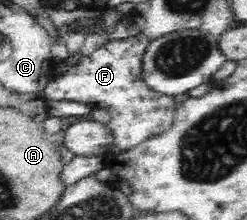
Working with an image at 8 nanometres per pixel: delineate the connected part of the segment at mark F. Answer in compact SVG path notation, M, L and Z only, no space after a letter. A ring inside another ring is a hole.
M142 33L128 39L108 41L104 47L81 56L76 66L50 81L42 97L50 101L75 101L107 109L111 115L108 126L114 134L108 151L111 153L124 153L150 137L166 133L172 127L177 102L174 96L156 92L142 76L142 57L150 41Z

